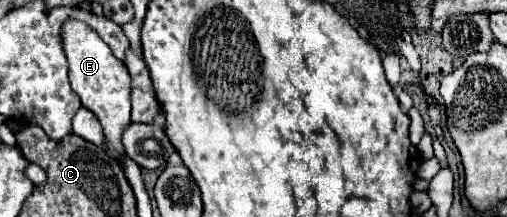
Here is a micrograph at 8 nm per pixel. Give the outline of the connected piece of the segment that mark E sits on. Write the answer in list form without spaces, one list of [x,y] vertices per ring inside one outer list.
[[[69,19],[63,25],[63,47],[69,61],[69,79],[73,91],[81,97],[83,107],[93,111],[103,127],[105,135],[105,151],[119,163],[125,155],[125,147],[121,141],[123,131],[131,125],[131,77],[127,73],[125,63],[119,63],[115,55],[111,55],[111,49],[81,21]]]

